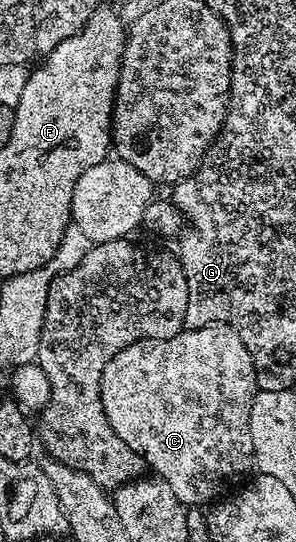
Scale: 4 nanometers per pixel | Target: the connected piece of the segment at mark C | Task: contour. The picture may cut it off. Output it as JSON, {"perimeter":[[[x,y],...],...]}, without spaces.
{"perimeter":[[[207,323],[206,325],[192,327],[195,327],[192,331],[184,329],[168,339],[134,343],[125,349],[121,349],[121,353],[117,353],[117,357],[113,357],[113,361],[109,361],[109,365],[105,365],[105,369],[101,373],[101,405],[113,433],[117,433],[117,437],[121,437],[121,441],[125,441],[125,445],[129,445],[129,449],[133,449],[138,455],[142,455],[144,464],[150,470],[151,467],[155,470],[152,472],[167,483],[169,489],[173,489],[175,496],[184,505],[192,505],[191,503],[205,503],[207,505],[218,500],[224,494],[222,491],[234,479],[239,479],[247,470],[252,470],[255,462],[255,450],[249,429],[249,413],[255,400],[257,384],[255,382],[253,357],[249,357],[249,349],[245,345],[245,341],[241,341],[241,337],[233,328],[227,326],[226,323]]]}

